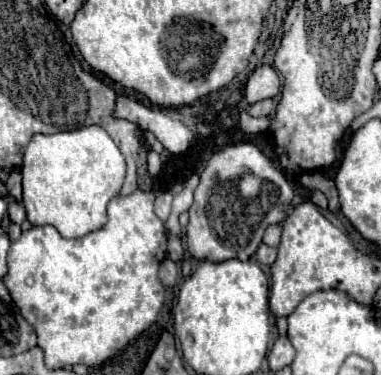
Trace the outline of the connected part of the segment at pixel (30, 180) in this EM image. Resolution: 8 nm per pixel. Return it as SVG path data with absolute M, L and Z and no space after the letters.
M89 125L55 135L43 133L33 135L23 155L21 173L23 173L23 205L27 211L27 219L33 225L53 225L63 237L73 239L97 231L107 223L107 203L115 195L119 195L125 179L125 157L103 127Z

